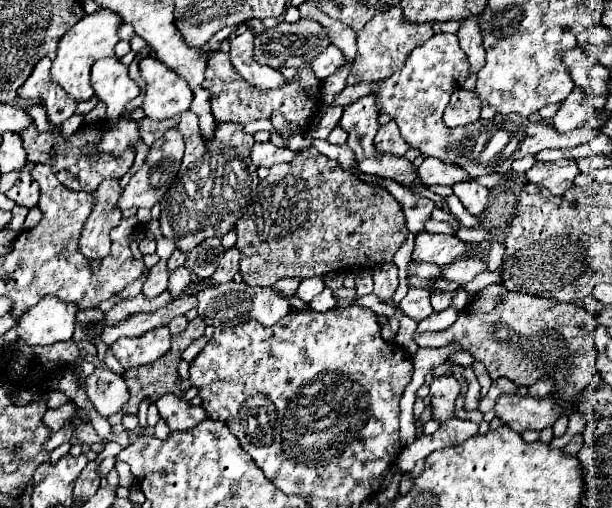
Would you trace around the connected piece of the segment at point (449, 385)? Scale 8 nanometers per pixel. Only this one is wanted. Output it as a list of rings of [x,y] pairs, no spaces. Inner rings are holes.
[[[438,377],[430,383],[430,395],[432,395],[432,413],[438,423],[446,423],[448,419],[454,419],[454,403],[460,395],[460,383],[454,377]]]

